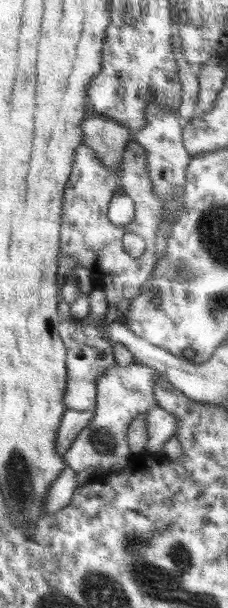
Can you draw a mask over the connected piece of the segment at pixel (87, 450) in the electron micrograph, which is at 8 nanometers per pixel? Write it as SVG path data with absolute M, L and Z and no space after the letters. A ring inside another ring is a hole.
M130 363L110 366L96 382L96 405L92 410L78 411L66 409L57 431L56 445L63 455L65 464L71 470L91 469L94 473L118 469L132 454L127 442L127 429L133 423L142 421L148 434L146 450L163 453L169 460L178 460L182 446L176 439L176 418L157 406L156 383L162 374L150 365Z

